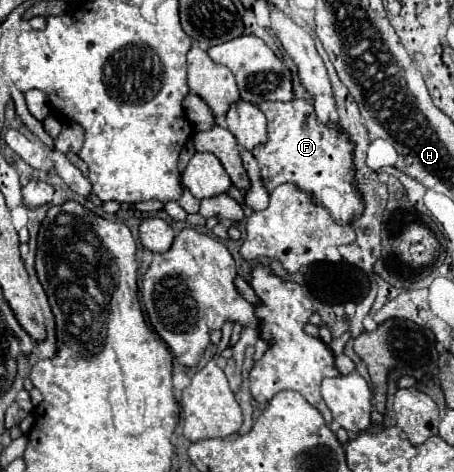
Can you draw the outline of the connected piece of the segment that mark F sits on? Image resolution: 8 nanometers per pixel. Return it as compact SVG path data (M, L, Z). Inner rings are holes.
M292 99L288 103L264 101L258 105L268 119L268 141L252 153L262 169L266 189L272 191L280 183L296 183L302 191L310 191L314 203L326 207L336 223L350 223L362 215L364 203L356 195L352 177L352 141L340 139L336 129L328 129L316 121L314 107L308 99Z

